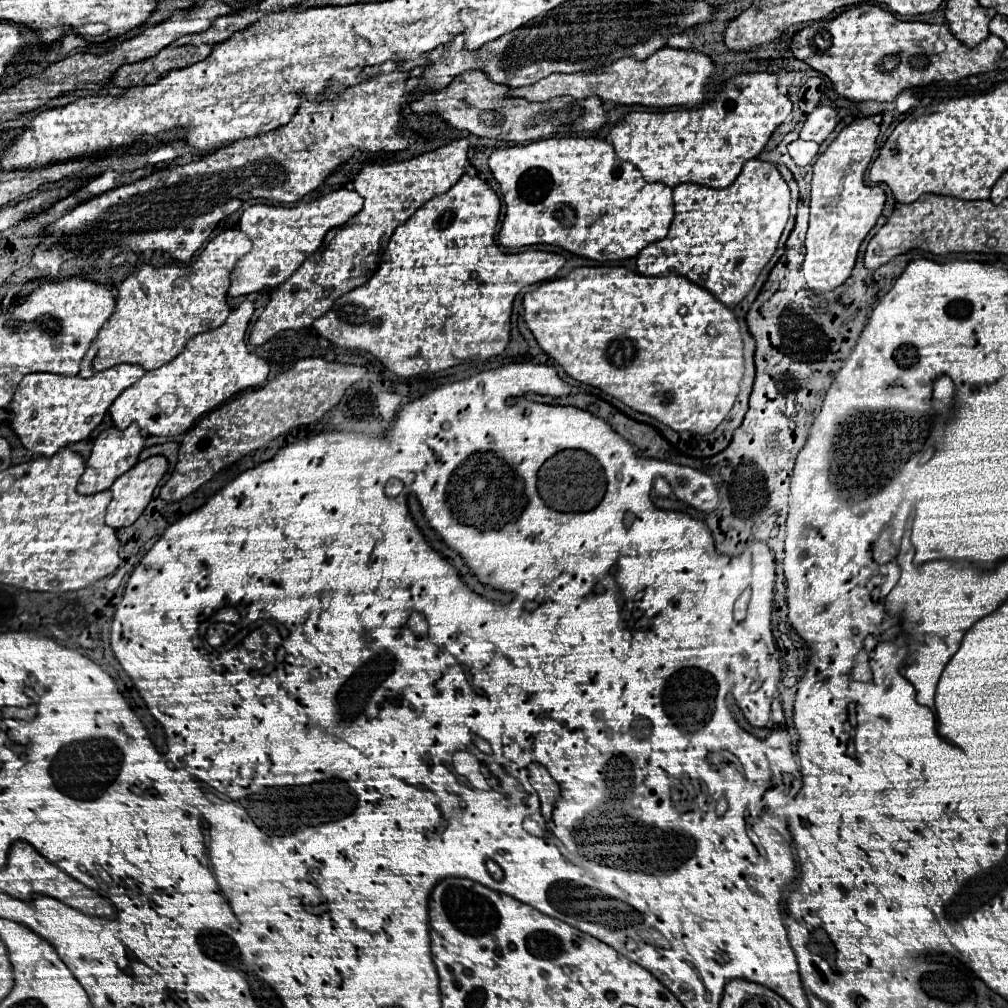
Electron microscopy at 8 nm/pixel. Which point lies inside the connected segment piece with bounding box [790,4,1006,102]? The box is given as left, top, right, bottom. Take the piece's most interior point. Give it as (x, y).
(868, 54)

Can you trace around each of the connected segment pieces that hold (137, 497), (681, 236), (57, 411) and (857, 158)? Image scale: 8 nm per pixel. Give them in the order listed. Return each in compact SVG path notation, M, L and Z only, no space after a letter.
M150 456L112 484L112 502L108 506L106 524L112 528L124 528L134 524L148 502L152 500L152 492L168 470L168 460L164 456Z
M748 160L740 176L724 190L712 190L700 184L680 184L674 188L676 216L664 240L648 244L638 254L638 272L642 276L680 274L690 282L712 292L722 304L736 306L754 286L760 270L772 258L784 232L790 206L790 188L774 164L764 160Z
M118 364L96 372L90 378L58 376L58 374L28 374L20 382L12 398L12 430L18 434L24 448L34 454L54 456L60 448L80 442L92 434L102 422L112 402L132 384L136 384L146 370L136 364Z
M858 118L846 126L814 162L810 226L806 234L806 258L802 264L804 278L812 292L830 292L852 274L858 248L882 214L886 202L884 190L880 186L870 186L864 180L876 150L878 134L880 128L872 118Z

